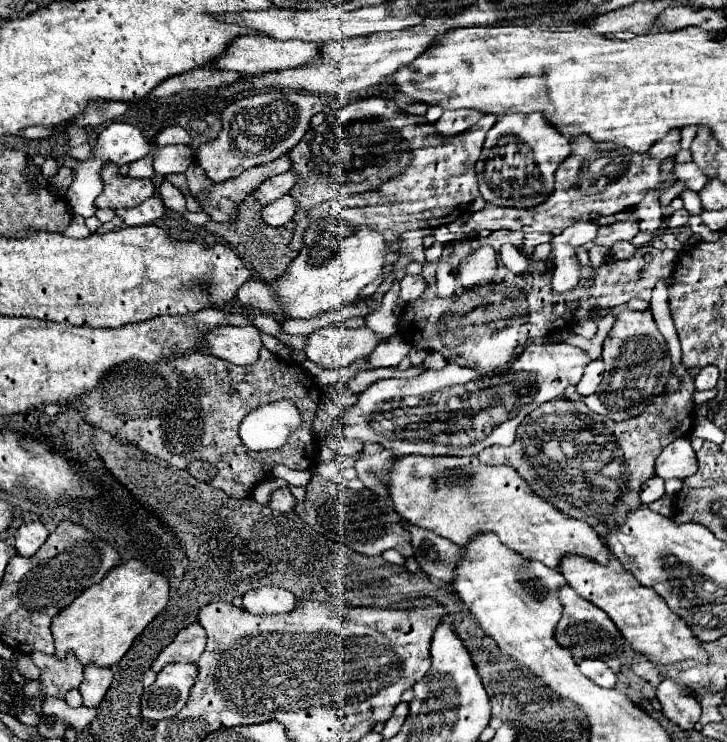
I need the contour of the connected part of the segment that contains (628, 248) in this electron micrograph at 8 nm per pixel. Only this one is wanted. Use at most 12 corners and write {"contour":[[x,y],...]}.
{"contour":[[630,241],[612,245],[612,255],[616,259],[626,259],[636,253]]}

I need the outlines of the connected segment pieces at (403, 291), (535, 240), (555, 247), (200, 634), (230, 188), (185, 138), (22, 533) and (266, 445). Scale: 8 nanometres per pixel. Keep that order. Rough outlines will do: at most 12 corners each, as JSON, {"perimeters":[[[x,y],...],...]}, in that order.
{"perimeters":[[[406,275],[400,281],[404,303],[426,289],[422,275]],[[528,233],[520,251],[532,255],[534,247],[548,243],[552,233]],[[574,223],[552,245],[552,291],[580,283],[576,249],[596,239],[598,223]],[[198,623],[178,631],[156,657],[158,673],[168,663],[196,663],[206,631]],[[288,155],[228,183],[186,169],[190,195],[214,221],[234,221],[236,205],[266,179],[292,167]],[[166,127],[156,137],[158,145],[190,143],[182,127]],[[24,523],[16,531],[16,551],[32,557],[48,537],[44,523]],[[284,399],[250,411],[240,439],[252,451],[274,451],[302,415]]]}

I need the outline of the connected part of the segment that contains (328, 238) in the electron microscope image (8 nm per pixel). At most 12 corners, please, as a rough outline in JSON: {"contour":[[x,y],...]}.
{"contour":[[310,211],[304,247],[238,301],[314,319],[382,271],[384,237],[360,211]]}

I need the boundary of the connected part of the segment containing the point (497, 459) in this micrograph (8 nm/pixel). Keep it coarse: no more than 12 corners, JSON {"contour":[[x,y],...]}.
{"contour":[[694,381],[616,423],[582,401],[524,419],[510,465],[604,539],[692,431]]}

